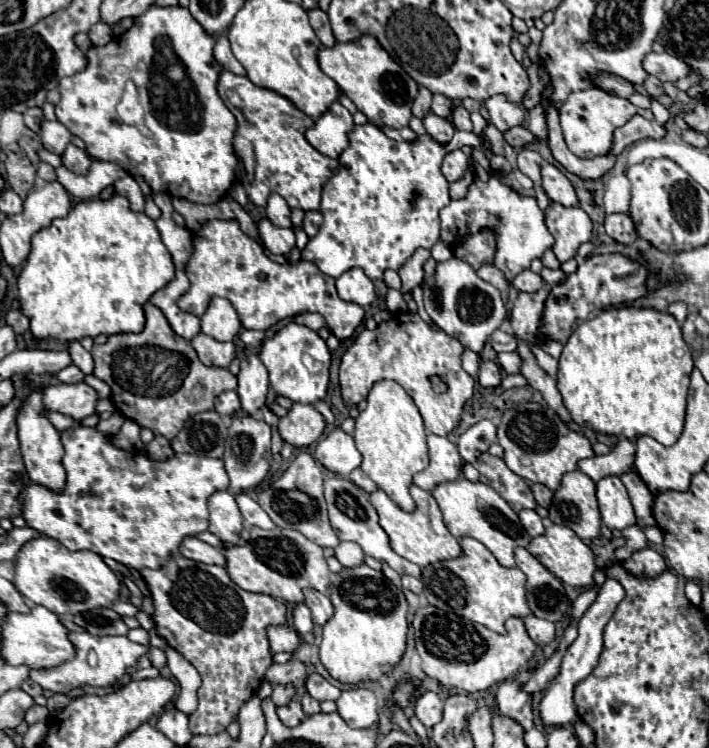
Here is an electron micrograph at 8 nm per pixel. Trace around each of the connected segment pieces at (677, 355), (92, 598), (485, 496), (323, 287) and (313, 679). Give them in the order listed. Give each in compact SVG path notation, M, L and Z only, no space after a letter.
M613 307L601 311L593 319L583 321L571 333L559 357L557 389L563 397L563 405L577 425L589 427L595 433L627 439L649 435L663 445L673 445L683 433L685 399L691 371L691 349L689 345L685 345L681 327L671 313L637 307Z
M39 537L21 547L15 561L13 585L25 599L43 605L57 615L75 615L97 607L109 607L119 597L119 579L97 553L69 551L49 537Z
M457 479L451 483L441 483L433 489L433 497L439 503L439 509L443 513L445 527L451 531L451 535L459 537L473 537L481 541L503 567L515 567L515 549L527 547L531 537L523 529L517 513L507 505L507 501L489 485L485 483L471 483L467 479Z
M211 219L203 227L191 233L193 253L185 265L185 273L191 287L185 295L177 299L177 305L185 313L201 317L207 311L207 303L213 297L229 299L239 313L241 325L245 329L269 329L271 325L295 317L299 313L315 311L325 317L325 327L339 339L349 339L363 321L363 307L357 303L347 303L339 299L335 289L335 279L321 273L313 263L285 263L279 265L265 257L259 241L247 237L237 221Z
M311 673L307 677L307 683L305 683L305 689L311 697L315 697L317 701L327 701L327 699L337 699L339 697L339 689L335 685L331 685L327 679L323 679L319 673Z

